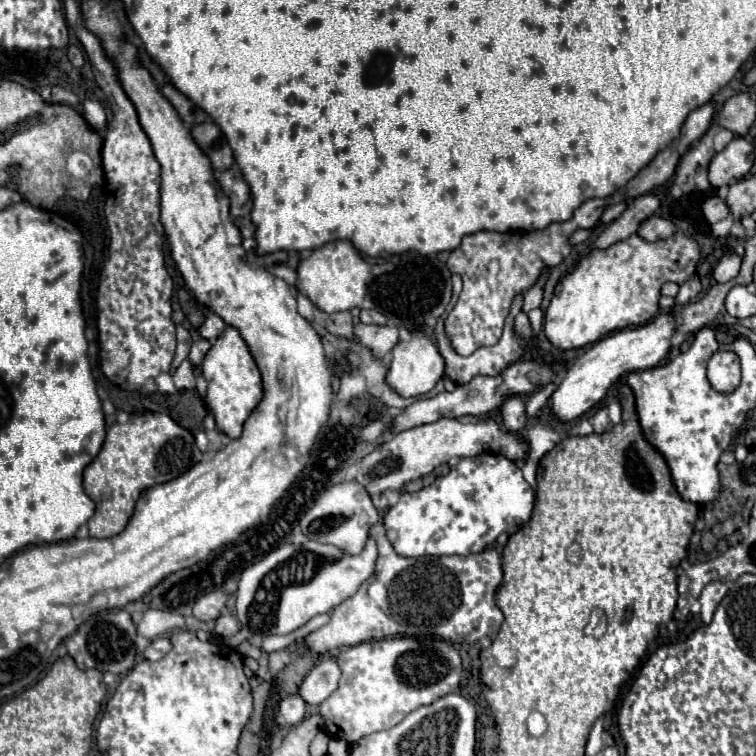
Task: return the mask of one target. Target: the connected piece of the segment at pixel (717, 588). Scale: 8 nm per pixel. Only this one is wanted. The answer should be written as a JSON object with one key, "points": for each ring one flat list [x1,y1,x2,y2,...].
{"points":[[712,581,712,583,708,583,708,585,704,587,704,591,702,591,700,599,698,599,700,605,702,605,700,615,702,615,702,621,704,621,704,623,710,623,710,621,712,621,712,615,714,615,718,603,722,601,722,597,724,597,726,593,728,593,728,585,722,583,722,581]]}

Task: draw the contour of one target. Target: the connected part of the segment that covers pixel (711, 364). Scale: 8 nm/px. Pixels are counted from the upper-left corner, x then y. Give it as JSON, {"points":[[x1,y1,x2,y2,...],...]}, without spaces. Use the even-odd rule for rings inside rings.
{"points":[[716,351,708,361,708,379,716,391,734,391,740,383,740,359,732,351]]}

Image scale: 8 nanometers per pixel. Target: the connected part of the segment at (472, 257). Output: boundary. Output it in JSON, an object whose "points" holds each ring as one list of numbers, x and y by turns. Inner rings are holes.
{"points":[[552,223,542,231,514,235,480,231,474,233,474,237,466,235,460,247,450,253,446,267,462,277,464,289,456,307,446,317,444,327,452,349,458,355,470,355,480,347,496,345,502,335,504,319,510,311,512,299,518,293,534,287,542,269,556,267,570,255,572,245,564,237,562,227,562,223]]}

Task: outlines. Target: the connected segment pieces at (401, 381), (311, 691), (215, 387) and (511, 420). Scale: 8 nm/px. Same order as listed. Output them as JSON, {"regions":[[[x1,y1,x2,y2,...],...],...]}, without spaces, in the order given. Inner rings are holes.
{"regions":[[[414,331,408,343,400,341,392,349,392,361,384,381,400,397,416,397,416,395,428,393,442,377,444,377,444,359,440,351,436,351,434,339,430,335,424,335,422,331]],[[334,657,320,659,304,677,302,685,298,687,298,695,306,701,306,705,320,705,326,701,336,689,340,679,340,667]],[[226,327,224,333,216,339,216,343,204,357,200,371,208,381,206,405,216,419,216,427,230,439,236,439,242,433,242,425,246,423,248,415,262,399,262,381,260,371,248,351,248,345,234,327]],[[510,395,500,405,504,427,510,431,522,431,526,427,526,401,522,395]]]}

